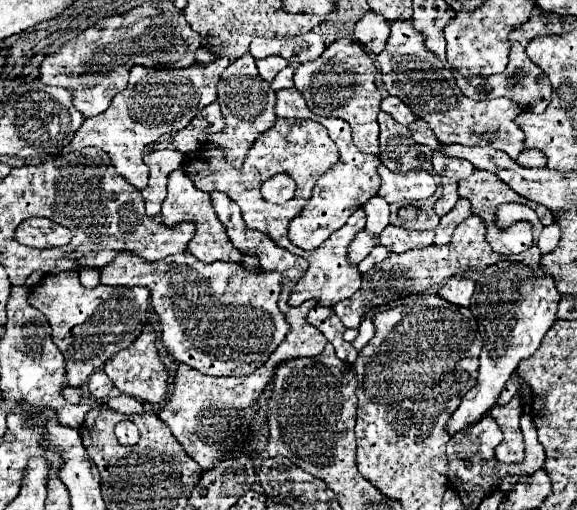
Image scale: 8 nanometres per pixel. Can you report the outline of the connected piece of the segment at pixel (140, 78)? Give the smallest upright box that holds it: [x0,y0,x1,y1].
[69,57,229,189]

